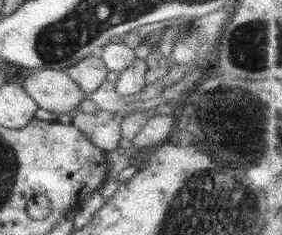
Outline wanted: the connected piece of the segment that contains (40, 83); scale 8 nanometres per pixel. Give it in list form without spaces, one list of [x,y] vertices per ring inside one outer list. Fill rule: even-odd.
[[[37,69],[23,81],[22,86],[39,108],[57,115],[72,115],[80,109],[81,101],[88,97],[65,71]]]

